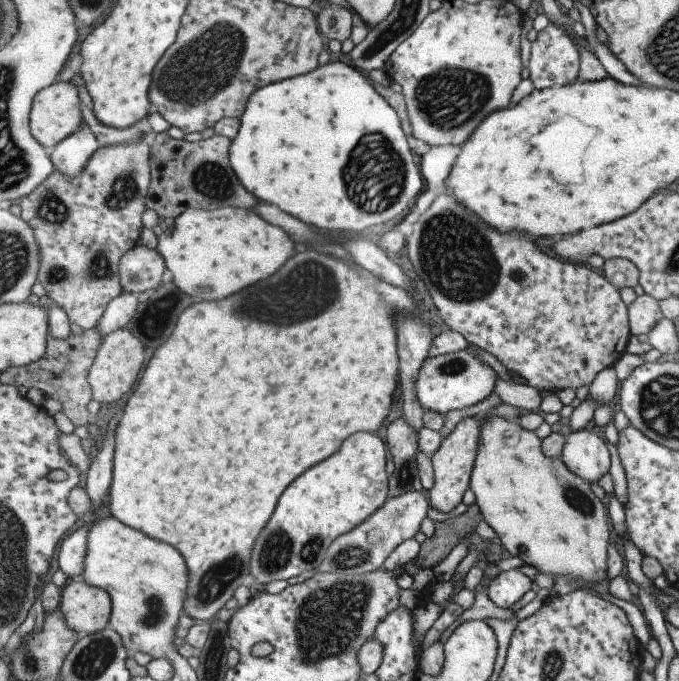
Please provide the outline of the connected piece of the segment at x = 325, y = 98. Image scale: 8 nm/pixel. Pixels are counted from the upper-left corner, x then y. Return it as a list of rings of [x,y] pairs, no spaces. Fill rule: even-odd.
[[[329,62],[310,74],[265,86],[253,94],[241,118],[241,131],[233,140],[231,163],[242,184],[262,202],[278,205],[309,225],[336,232],[364,232],[370,226],[384,229],[390,220],[406,216],[428,188],[400,118],[366,73],[351,64]]]

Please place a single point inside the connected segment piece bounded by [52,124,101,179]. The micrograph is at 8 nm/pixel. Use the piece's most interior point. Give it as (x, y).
(72, 157)

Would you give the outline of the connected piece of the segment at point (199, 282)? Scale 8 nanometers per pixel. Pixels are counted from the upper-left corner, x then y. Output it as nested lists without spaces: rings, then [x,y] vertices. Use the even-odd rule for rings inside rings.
[[[188,209],[172,228],[164,230],[158,249],[174,274],[174,286],[202,300],[224,300],[238,294],[274,276],[298,254],[297,239],[285,227],[266,222],[255,209]]]

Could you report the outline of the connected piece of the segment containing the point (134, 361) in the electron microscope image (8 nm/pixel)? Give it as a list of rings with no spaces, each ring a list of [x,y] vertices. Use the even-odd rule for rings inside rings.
[[[128,326],[109,334],[101,346],[101,352],[91,372],[96,400],[106,404],[130,394],[135,390],[136,382],[140,380],[144,364],[146,364],[146,346],[138,336],[134,336],[128,330]]]

